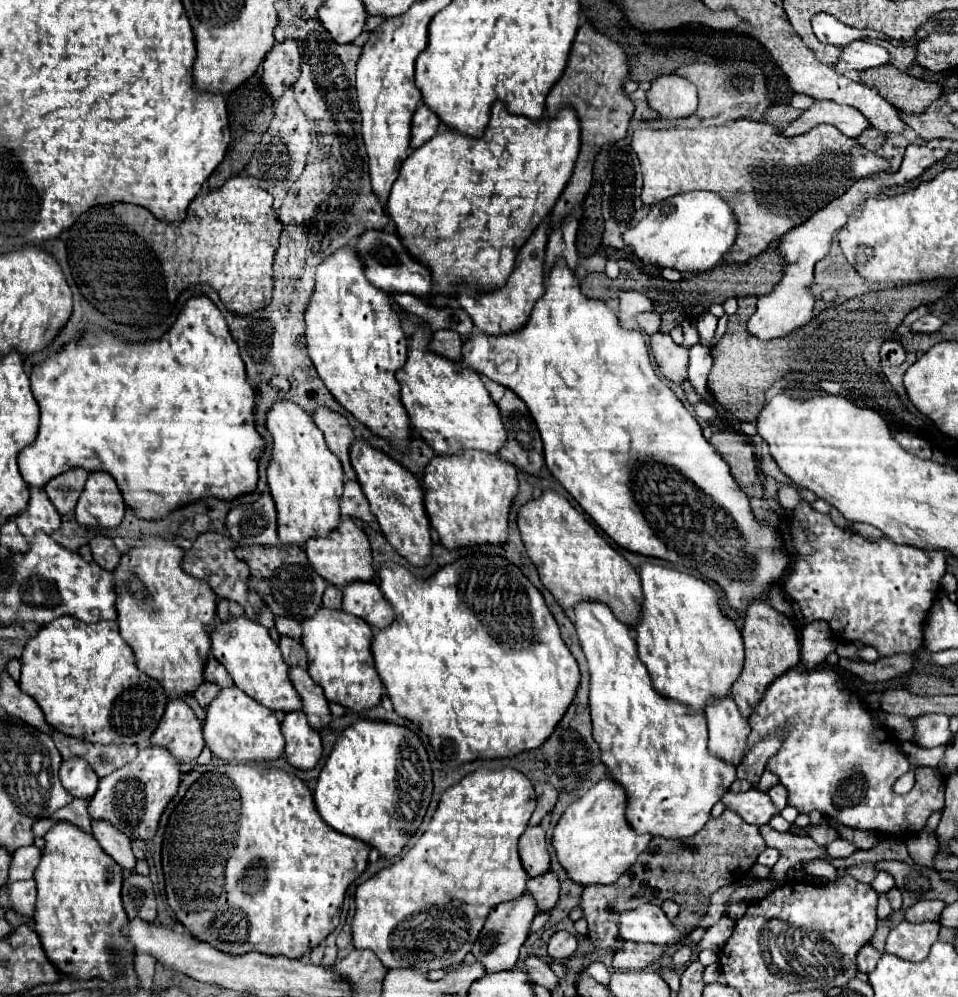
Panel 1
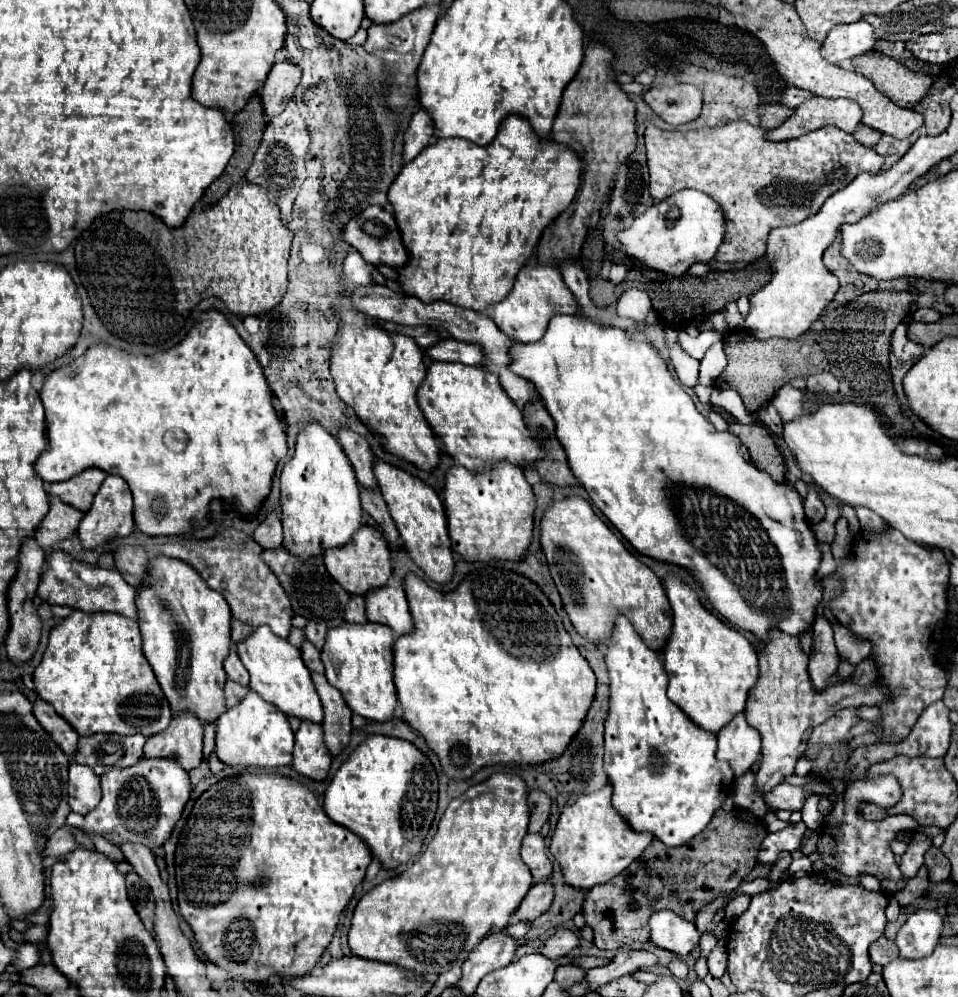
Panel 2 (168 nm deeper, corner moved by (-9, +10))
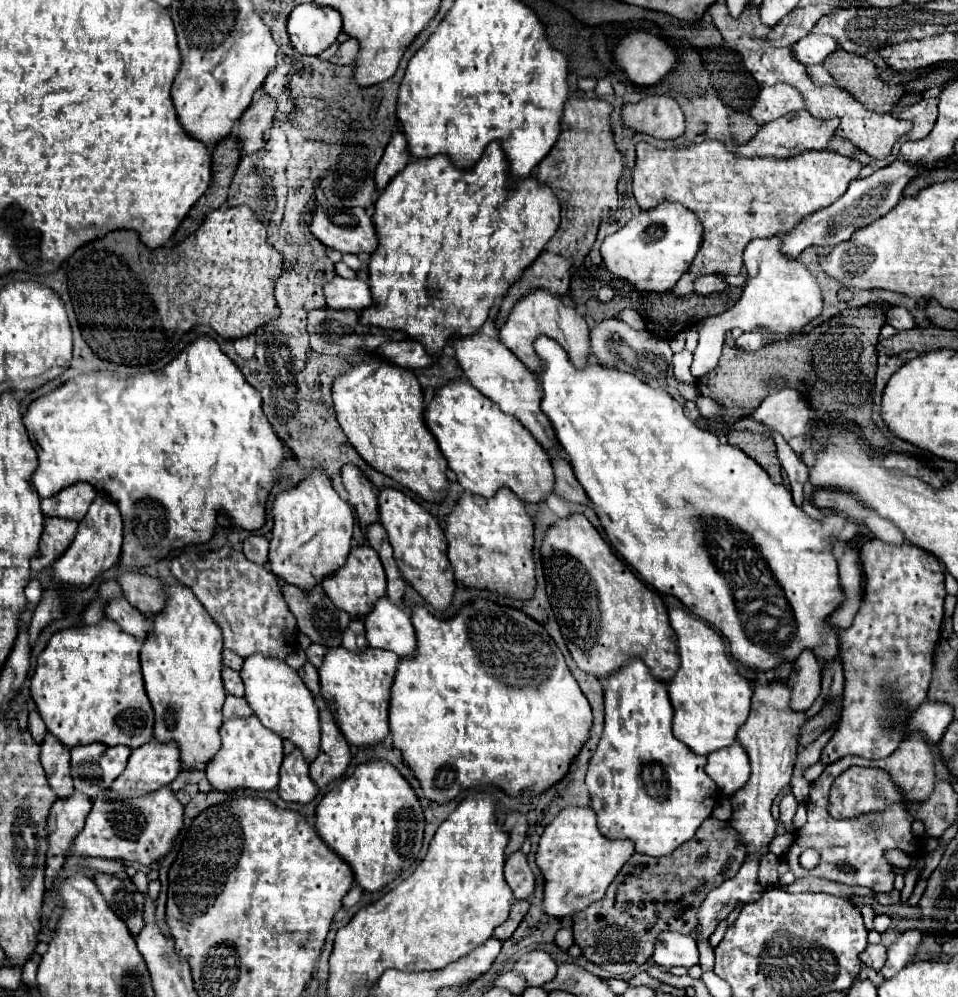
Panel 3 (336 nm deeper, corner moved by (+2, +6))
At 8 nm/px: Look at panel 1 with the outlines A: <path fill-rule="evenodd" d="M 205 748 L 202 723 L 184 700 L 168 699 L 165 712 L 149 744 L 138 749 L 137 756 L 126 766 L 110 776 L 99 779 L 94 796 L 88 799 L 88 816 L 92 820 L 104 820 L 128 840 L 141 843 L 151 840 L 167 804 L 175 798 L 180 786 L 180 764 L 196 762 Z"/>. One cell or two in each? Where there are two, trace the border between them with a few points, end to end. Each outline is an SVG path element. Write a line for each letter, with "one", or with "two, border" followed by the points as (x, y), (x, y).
A: two, border (149, 744), (166, 749), (179, 764)

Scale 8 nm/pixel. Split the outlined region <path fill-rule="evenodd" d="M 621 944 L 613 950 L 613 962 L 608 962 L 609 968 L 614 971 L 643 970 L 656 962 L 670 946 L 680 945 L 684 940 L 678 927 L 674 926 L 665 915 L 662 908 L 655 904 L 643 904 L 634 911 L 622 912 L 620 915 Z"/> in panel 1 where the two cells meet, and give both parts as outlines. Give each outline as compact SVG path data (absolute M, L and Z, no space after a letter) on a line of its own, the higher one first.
M643 904L634 911L620 915L620 939L660 947L680 945L684 940L662 908L655 904Z
M621 941L613 950L613 962L608 962L609 968L614 971L643 970L656 962L666 952L666 947L654 944L643 944L630 941Z

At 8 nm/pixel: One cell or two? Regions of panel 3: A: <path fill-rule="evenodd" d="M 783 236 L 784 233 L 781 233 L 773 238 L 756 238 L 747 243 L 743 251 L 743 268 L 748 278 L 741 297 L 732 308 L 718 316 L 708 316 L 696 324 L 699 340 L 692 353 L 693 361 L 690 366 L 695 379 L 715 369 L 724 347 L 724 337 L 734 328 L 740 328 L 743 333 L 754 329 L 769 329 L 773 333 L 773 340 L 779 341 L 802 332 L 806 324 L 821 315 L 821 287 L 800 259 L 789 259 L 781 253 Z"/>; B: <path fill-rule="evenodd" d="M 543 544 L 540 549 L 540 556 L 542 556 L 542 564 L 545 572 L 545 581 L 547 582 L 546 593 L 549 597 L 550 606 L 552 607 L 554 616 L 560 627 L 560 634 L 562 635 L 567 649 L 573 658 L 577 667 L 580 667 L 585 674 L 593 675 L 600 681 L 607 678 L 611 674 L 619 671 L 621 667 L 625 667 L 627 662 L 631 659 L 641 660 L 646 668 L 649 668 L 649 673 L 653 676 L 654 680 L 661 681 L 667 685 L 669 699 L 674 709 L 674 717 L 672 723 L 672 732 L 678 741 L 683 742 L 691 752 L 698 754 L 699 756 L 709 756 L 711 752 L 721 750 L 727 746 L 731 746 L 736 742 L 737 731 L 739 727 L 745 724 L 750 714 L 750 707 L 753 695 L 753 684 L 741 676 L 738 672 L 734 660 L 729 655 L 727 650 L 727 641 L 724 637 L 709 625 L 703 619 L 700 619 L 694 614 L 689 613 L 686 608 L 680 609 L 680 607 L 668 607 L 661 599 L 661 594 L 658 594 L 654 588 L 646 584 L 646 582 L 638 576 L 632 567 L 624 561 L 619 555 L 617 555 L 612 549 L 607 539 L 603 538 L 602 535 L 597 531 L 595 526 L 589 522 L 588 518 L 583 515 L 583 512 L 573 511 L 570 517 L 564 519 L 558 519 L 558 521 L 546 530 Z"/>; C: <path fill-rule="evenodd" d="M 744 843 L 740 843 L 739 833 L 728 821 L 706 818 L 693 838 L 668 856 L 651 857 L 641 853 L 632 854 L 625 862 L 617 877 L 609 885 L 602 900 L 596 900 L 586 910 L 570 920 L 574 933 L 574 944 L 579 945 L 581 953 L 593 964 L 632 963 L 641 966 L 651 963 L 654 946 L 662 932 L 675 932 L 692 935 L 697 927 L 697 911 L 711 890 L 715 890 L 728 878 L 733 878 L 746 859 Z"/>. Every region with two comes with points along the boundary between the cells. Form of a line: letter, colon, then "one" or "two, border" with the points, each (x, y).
A: one
B: two, border (668, 607), (666, 611), (669, 618), (669, 626), (676, 638), (678, 666), (667, 685)
C: one

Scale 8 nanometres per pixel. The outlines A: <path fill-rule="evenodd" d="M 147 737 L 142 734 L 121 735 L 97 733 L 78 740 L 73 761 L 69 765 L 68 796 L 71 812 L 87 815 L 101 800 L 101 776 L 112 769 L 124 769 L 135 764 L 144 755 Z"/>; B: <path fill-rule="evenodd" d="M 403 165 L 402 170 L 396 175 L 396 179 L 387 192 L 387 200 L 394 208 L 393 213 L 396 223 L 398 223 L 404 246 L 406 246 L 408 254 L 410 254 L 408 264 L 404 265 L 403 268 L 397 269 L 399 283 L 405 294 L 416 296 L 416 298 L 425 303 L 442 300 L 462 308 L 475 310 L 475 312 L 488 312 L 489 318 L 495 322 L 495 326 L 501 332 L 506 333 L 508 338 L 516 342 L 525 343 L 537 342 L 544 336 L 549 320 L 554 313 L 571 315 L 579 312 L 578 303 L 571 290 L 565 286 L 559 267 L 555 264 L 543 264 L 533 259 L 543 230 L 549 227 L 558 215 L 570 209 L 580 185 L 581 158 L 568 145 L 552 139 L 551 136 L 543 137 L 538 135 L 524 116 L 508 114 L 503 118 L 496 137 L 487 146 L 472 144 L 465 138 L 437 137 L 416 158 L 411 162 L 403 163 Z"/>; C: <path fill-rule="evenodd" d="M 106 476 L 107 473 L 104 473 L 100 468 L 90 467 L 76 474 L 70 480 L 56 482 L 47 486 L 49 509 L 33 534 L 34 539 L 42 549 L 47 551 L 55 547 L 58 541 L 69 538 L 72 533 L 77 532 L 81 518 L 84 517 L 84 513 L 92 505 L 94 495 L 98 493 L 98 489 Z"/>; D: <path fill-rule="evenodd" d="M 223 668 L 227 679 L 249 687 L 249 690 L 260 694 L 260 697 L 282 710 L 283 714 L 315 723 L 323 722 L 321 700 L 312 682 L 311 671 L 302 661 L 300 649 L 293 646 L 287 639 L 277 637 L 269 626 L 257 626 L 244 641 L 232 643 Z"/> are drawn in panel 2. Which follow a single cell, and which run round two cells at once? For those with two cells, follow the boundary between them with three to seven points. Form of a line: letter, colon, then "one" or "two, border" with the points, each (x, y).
A: two, border (73, 761), (88, 765), (100, 776)
B: two, border (532, 259), (517, 272), (508, 293), (499, 301), (492, 303), (487, 308), (488, 311)
C: two, border (49, 495), (57, 496), (83, 513)
D: two, border (231, 651), (237, 655), (246, 670), (249, 686)

